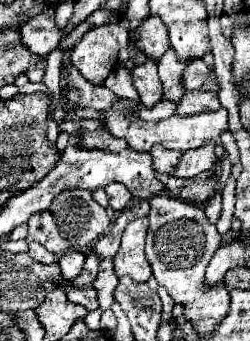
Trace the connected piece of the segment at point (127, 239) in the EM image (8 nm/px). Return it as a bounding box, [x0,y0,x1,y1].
[114,218,152,282]

